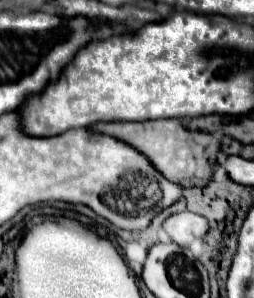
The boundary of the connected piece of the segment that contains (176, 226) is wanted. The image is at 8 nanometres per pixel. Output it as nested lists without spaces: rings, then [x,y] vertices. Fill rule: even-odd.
[[[194,212],[172,214],[162,226],[168,232],[168,236],[172,238],[172,242],[176,242],[178,246],[184,246],[184,248],[190,246],[198,238],[202,240],[210,230],[208,220]]]

